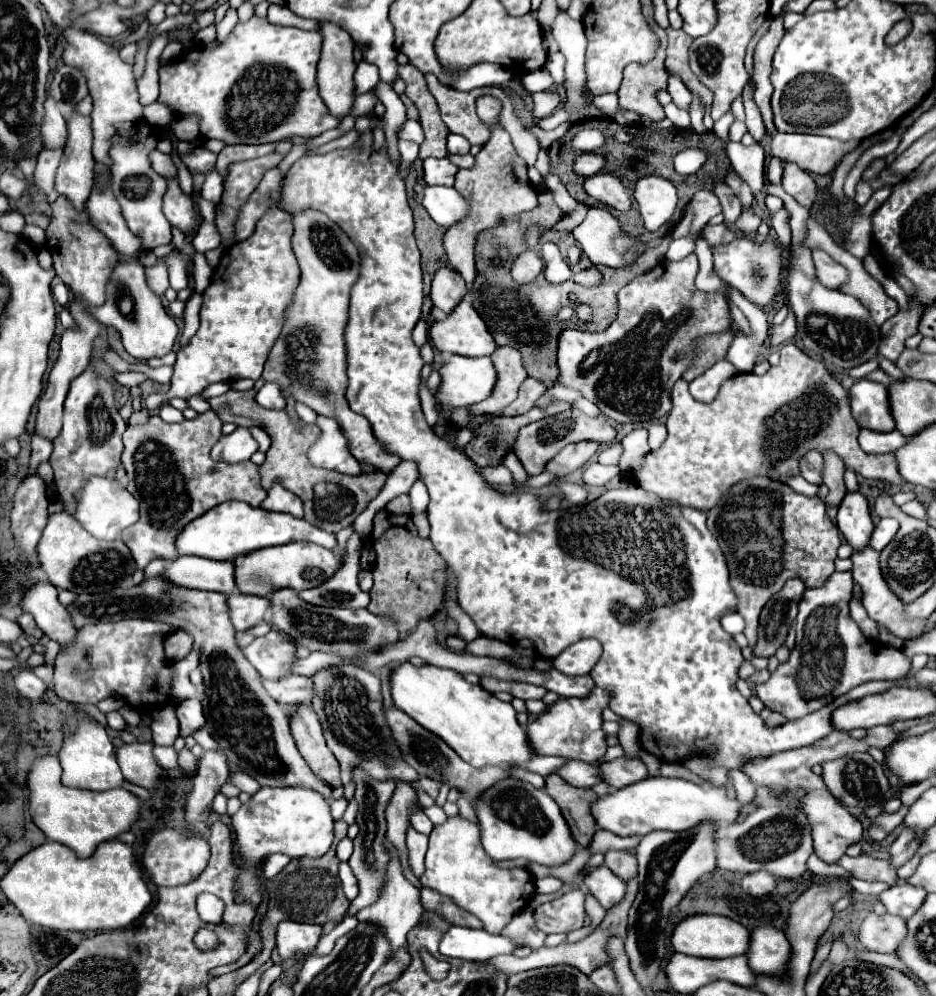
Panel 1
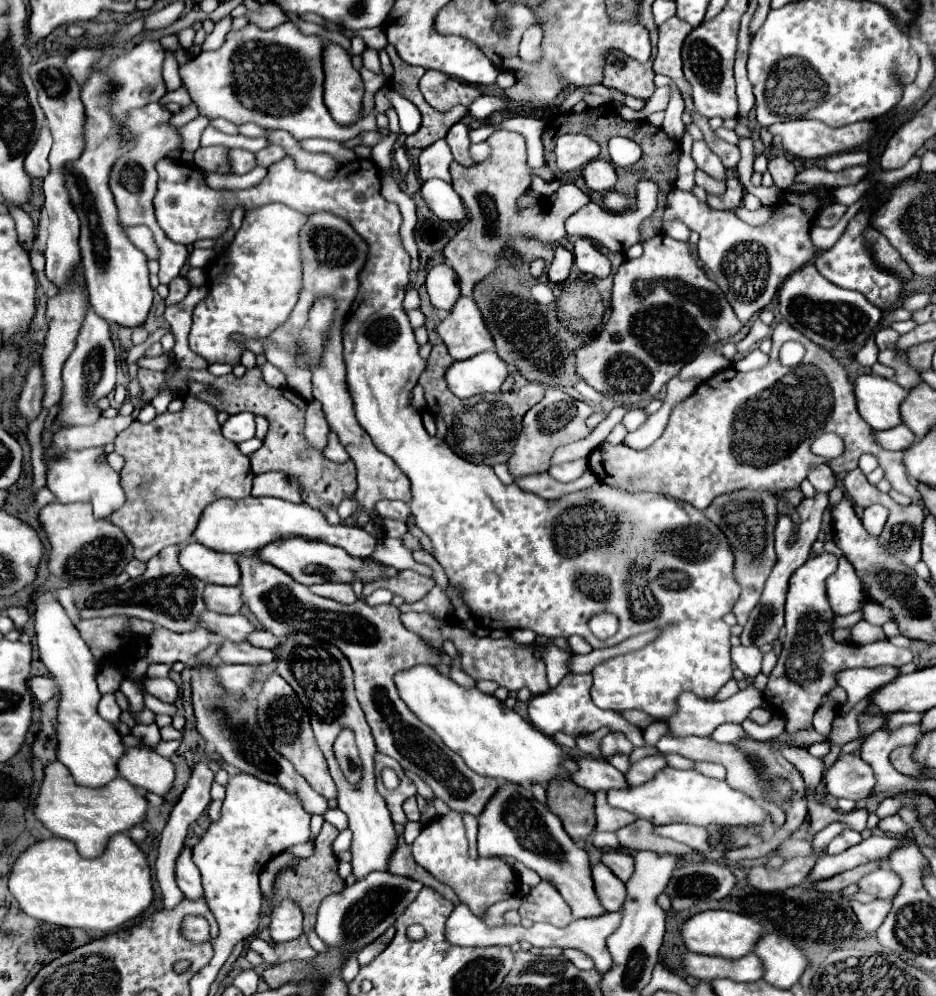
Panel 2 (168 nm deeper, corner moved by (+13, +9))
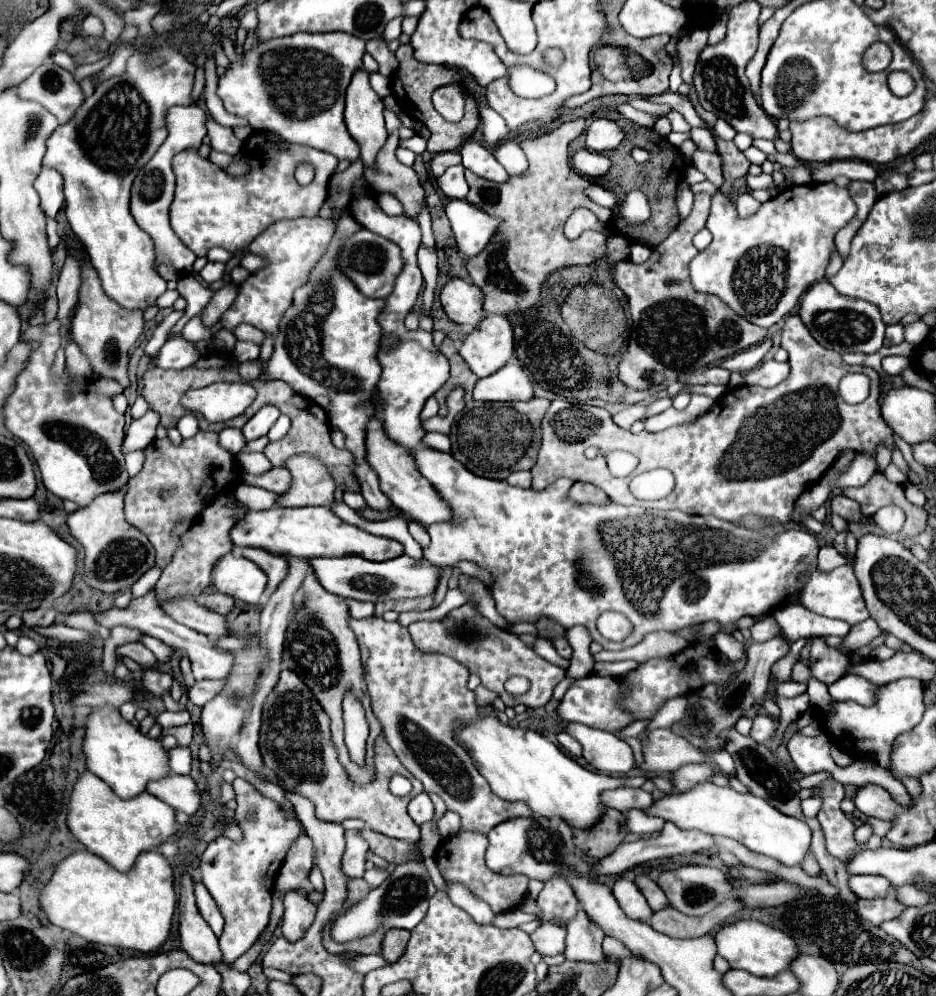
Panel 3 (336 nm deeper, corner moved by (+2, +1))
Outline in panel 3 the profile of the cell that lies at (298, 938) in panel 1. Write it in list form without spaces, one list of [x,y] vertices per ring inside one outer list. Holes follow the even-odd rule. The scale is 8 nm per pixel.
[[[293,890],[285,894],[285,916],[283,916],[283,936],[289,942],[297,942],[307,934],[315,920],[317,906],[311,904],[307,898],[295,894]]]

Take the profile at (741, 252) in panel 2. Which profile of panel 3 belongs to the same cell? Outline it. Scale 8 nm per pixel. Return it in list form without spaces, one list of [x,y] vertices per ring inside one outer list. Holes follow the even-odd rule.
[[[813,182],[813,184],[785,188],[775,198],[761,204],[757,214],[745,220],[737,216],[735,204],[717,192],[711,198],[711,212],[707,218],[707,230],[711,232],[713,242],[705,250],[701,250],[689,264],[693,288],[697,292],[719,296],[751,324],[769,328],[799,304],[799,298],[811,284],[825,278],[829,254],[835,248],[833,238],[839,232],[839,228],[843,228],[853,216],[855,216],[855,202],[851,200],[847,188],[839,188],[833,182],[825,184]]]

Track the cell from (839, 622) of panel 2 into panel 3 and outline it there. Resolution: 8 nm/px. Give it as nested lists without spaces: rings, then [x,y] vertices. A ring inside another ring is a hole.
[[[789,600],[783,608],[777,608],[773,612],[773,618],[781,626],[781,632],[787,636],[789,642],[795,642],[797,638],[809,638],[809,636],[841,636],[845,638],[851,630],[847,622],[831,620],[819,614],[807,612],[799,600]]]

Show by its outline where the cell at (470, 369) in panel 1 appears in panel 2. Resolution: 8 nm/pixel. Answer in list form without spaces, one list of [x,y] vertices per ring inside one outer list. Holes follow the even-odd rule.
[[[484,352],[478,356],[472,356],[470,360],[454,362],[448,372],[448,388],[460,396],[470,398],[476,394],[486,392],[498,392],[504,380],[510,374],[510,366],[498,358],[496,352]]]

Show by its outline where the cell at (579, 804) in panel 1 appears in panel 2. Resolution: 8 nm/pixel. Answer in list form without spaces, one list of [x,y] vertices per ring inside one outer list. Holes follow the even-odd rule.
[[[558,778],[548,784],[548,808],[560,818],[574,842],[594,834],[594,794],[576,786],[572,780]]]

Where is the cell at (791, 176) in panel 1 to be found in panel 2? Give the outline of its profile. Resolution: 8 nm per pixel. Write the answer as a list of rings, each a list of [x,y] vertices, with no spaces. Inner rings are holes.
[[[778,156],[778,158],[772,158],[770,164],[768,164],[768,170],[774,178],[774,184],[780,188],[780,190],[786,190],[788,186],[794,184],[794,176],[796,176],[796,168],[792,162],[788,162],[784,156]]]

